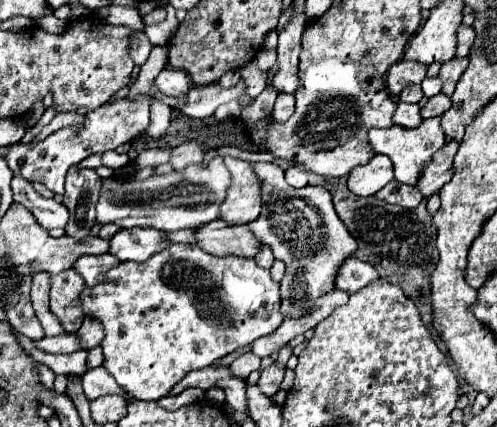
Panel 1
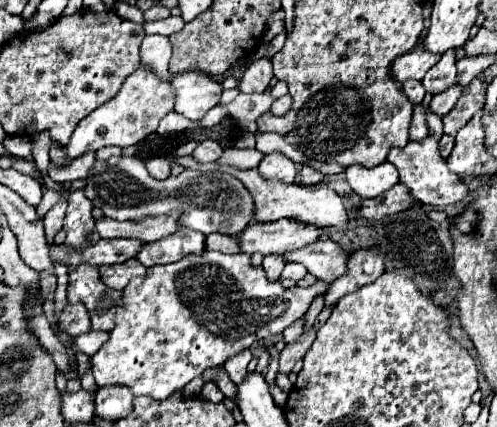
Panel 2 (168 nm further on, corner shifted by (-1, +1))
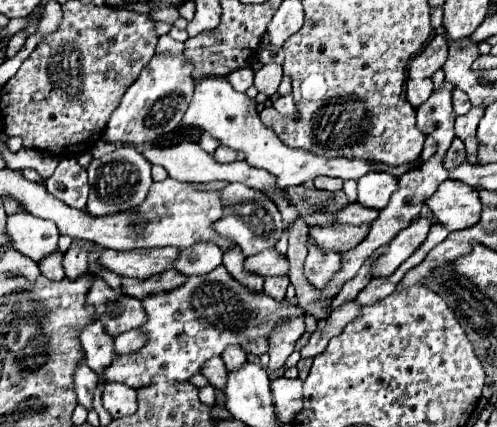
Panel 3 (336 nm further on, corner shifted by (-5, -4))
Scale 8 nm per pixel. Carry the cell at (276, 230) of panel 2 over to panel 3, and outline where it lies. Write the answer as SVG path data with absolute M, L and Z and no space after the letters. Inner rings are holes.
M334 224L334 226L326 226L326 228L310 228L310 236L316 240L316 244L320 244L326 250L332 252L348 252L352 250L356 244L360 244L360 240L364 240L370 232L370 224L362 224L362 226L352 226L352 224Z

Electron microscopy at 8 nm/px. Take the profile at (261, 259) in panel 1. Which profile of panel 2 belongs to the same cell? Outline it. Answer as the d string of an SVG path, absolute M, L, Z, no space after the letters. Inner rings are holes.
M266 255L262 261L262 267L266 271L266 277L270 281L276 281L276 279L280 279L280 273L284 269L284 259L282 259L282 255Z

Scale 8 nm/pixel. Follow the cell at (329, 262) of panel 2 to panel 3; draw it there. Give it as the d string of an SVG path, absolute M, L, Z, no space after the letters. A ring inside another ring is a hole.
M270 248L270 250L264 250L256 256L246 258L244 270L252 272L252 274L258 274L262 278L282 276L282 274L288 272L288 260L284 256L280 256L274 248Z

